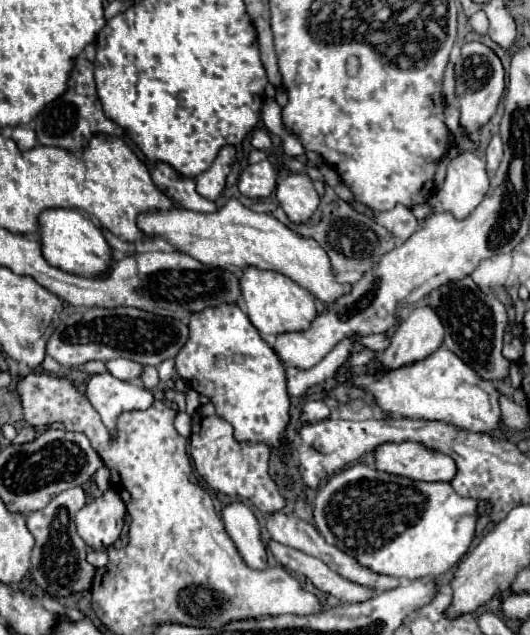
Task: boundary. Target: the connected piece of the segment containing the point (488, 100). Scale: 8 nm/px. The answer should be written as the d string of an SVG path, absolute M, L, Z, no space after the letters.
M471 41L461 47L461 57L455 61L455 95L459 99L459 119L463 131L475 133L479 131L497 111L499 99L505 89L505 71L499 57L483 43Z

